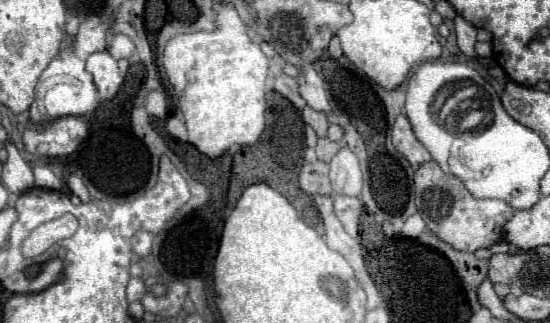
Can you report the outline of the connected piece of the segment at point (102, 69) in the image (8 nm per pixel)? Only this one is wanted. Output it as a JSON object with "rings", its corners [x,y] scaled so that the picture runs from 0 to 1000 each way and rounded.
{"rings":[[[175,161],[160,180],[156,211],[171,235],[171,260],[185,310],[200,310],[222,266],[225,235],[215,217],[215,192],[196,161]]]}

